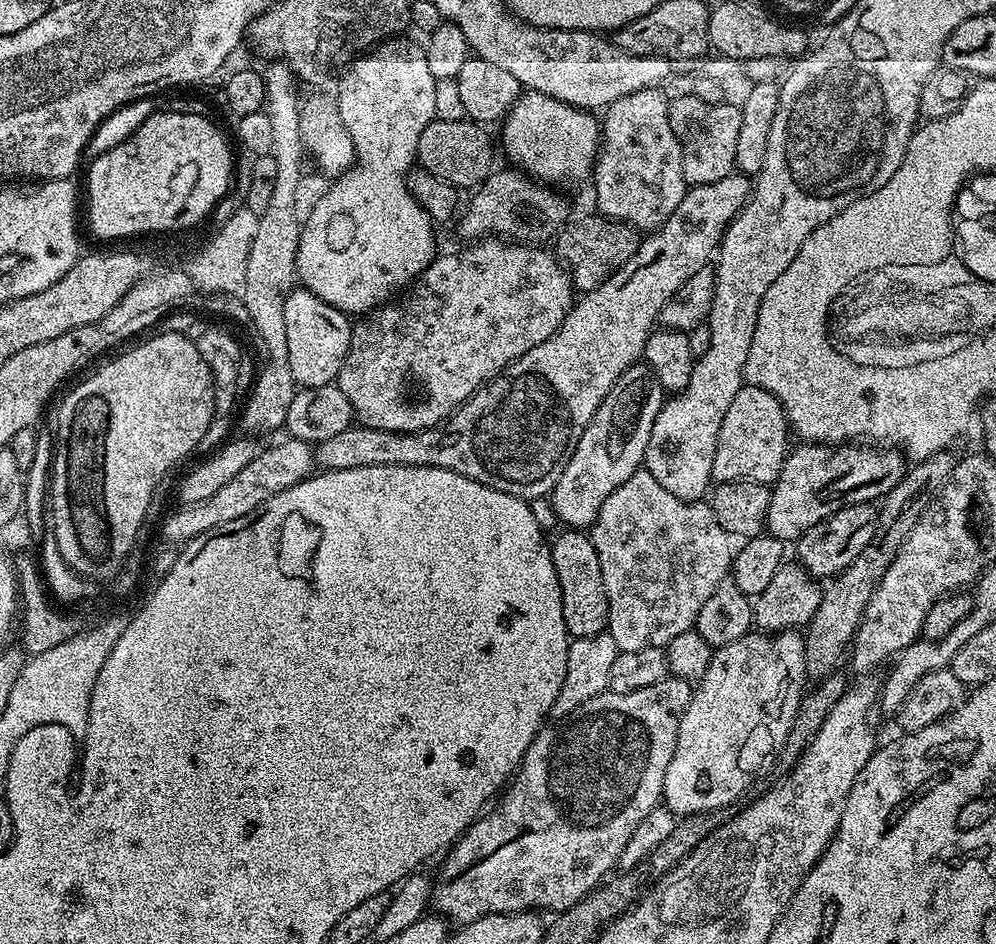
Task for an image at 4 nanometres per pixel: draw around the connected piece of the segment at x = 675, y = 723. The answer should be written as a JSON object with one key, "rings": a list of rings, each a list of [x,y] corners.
{"rings":[[[669,675],[665,679],[654,682],[654,686],[646,686],[642,690],[630,690],[630,694],[614,694],[606,691],[600,696],[590,698],[590,702],[586,702],[578,711],[567,717],[565,724],[568,725],[561,732],[558,725],[552,724],[556,722],[545,723],[539,734],[530,742],[506,791],[499,797],[500,805],[493,812],[485,811],[483,815],[473,820],[467,832],[447,849],[448,857],[445,858],[436,880],[434,876],[434,883],[430,888],[431,907],[433,904],[437,908],[435,911],[441,917],[453,916],[457,920],[456,924],[463,926],[483,916],[510,916],[516,913],[541,910],[540,908],[549,908],[552,914],[559,914],[577,904],[583,896],[588,895],[609,875],[607,872],[612,867],[615,869],[619,865],[622,850],[626,850],[626,842],[630,842],[630,834],[634,834],[634,829],[642,823],[642,818],[646,818],[646,814],[650,814],[650,810],[654,810],[661,803],[666,766],[670,766],[670,758],[674,758],[674,746],[678,742],[680,715],[686,710],[693,691],[693,685],[689,681]]]}

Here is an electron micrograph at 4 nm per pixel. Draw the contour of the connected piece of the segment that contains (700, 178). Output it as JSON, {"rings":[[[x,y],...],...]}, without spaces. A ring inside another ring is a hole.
{"rings":[[[685,94],[673,95],[668,101],[670,130],[678,138],[682,149],[682,174],[689,186],[718,182],[718,178],[733,175],[736,168],[738,134],[742,130],[742,114],[739,108],[729,104],[702,102],[702,98]]]}

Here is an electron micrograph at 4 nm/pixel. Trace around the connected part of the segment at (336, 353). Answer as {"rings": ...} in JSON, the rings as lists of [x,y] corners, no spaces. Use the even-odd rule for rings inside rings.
{"rings":[[[297,287],[286,298],[286,350],[292,377],[301,389],[326,387],[339,377],[348,358],[352,341],[353,321],[334,306],[322,302],[307,288]]]}

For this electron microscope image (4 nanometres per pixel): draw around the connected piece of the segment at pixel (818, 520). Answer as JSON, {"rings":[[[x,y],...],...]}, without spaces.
{"rings":[[[800,442],[789,451],[784,460],[784,471],[776,479],[771,489],[772,497],[768,503],[766,532],[785,542],[799,541],[805,532],[816,524],[823,524],[839,508],[848,504],[867,504],[879,501],[899,482],[906,471],[906,464],[900,461],[901,453],[883,452],[880,448],[844,448],[848,446],[829,446],[824,442]]]}

